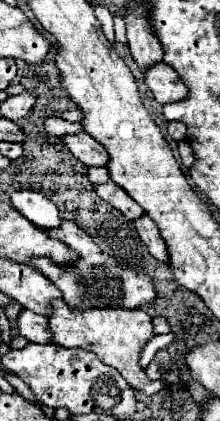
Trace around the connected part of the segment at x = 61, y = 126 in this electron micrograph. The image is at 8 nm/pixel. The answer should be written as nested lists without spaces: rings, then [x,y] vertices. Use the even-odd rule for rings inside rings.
[[[49,117],[49,119],[45,119],[45,131],[49,135],[63,137],[67,133],[79,133],[79,131],[83,131],[83,127],[81,127],[81,123],[69,123],[61,117]]]

